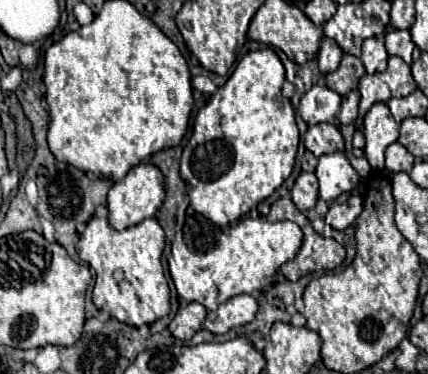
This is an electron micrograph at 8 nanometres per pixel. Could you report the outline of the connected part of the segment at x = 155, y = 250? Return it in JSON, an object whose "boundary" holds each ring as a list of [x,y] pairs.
{"boundary":[[[92,218],[80,236],[77,252],[96,272],[94,306],[136,328],[166,316],[170,312],[170,290],[162,270],[162,250],[164,230],[156,218],[146,218],[122,232],[114,230],[106,218]]]}

